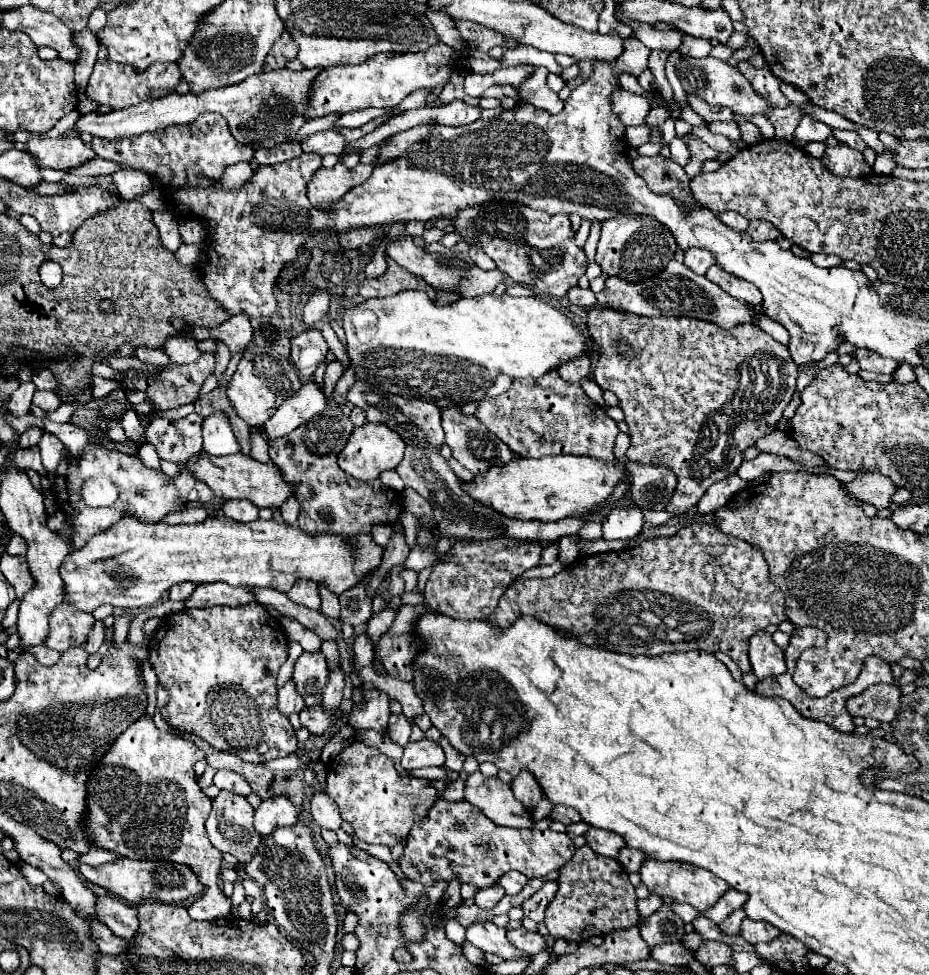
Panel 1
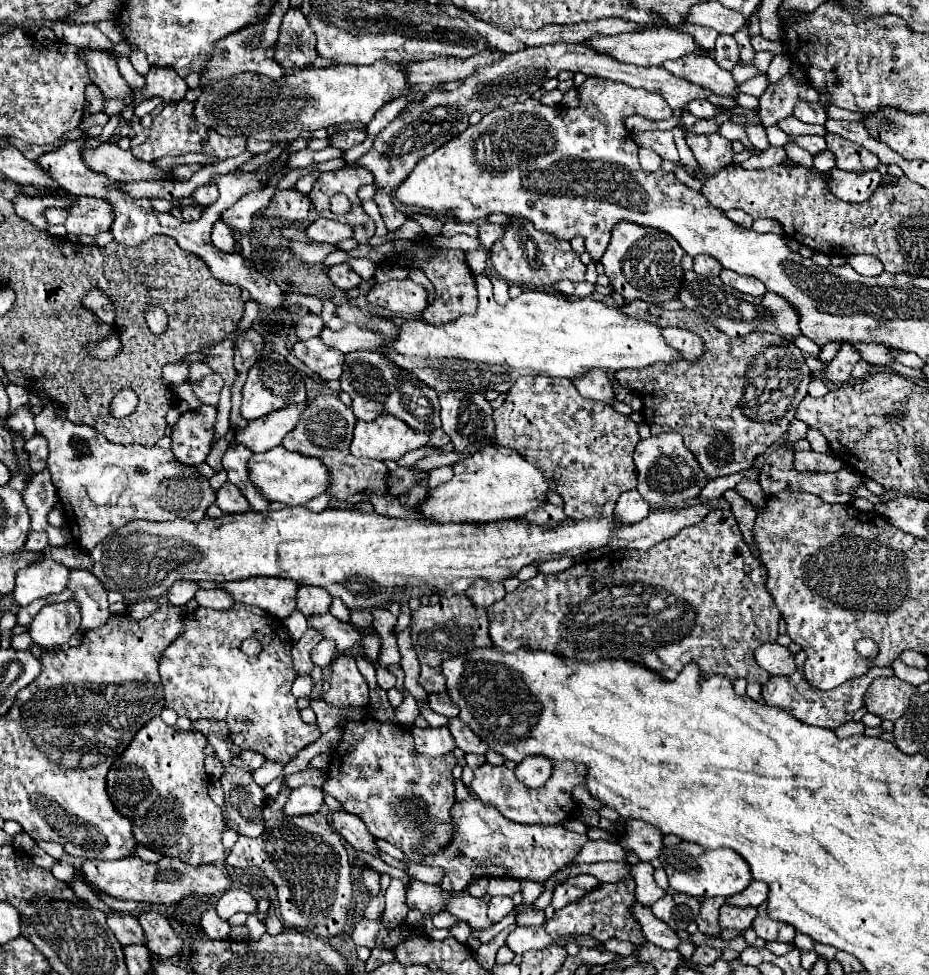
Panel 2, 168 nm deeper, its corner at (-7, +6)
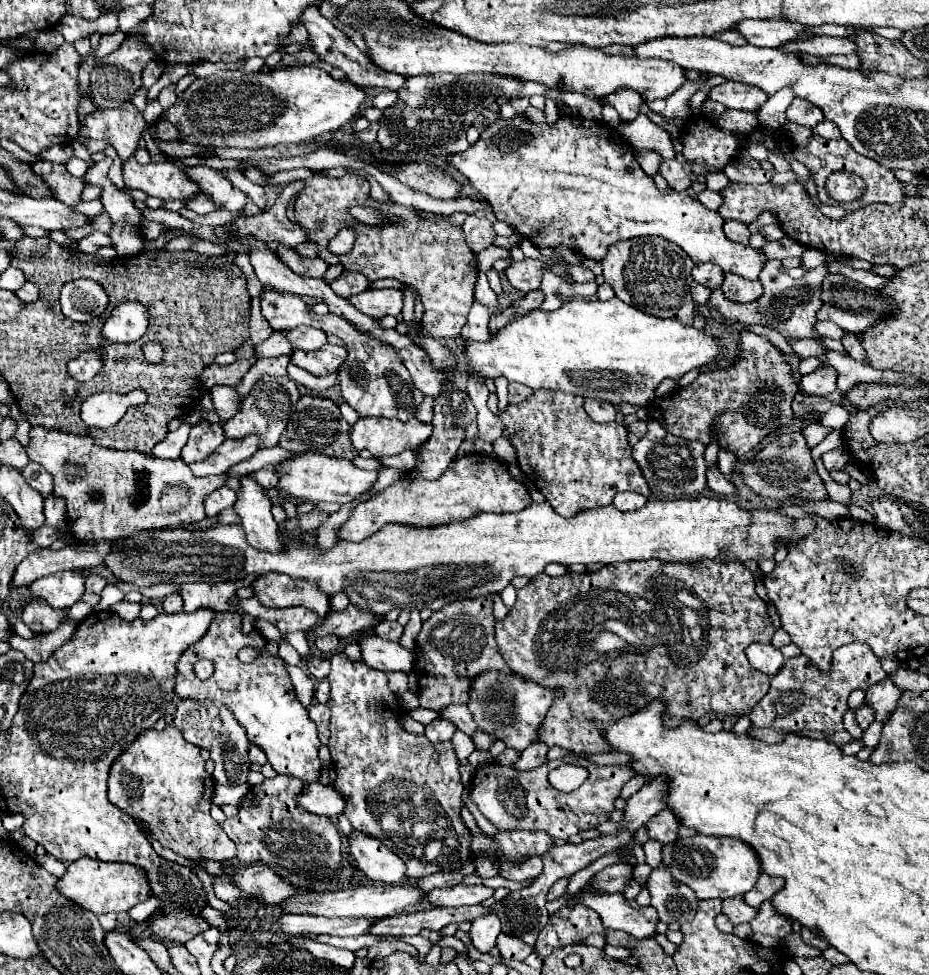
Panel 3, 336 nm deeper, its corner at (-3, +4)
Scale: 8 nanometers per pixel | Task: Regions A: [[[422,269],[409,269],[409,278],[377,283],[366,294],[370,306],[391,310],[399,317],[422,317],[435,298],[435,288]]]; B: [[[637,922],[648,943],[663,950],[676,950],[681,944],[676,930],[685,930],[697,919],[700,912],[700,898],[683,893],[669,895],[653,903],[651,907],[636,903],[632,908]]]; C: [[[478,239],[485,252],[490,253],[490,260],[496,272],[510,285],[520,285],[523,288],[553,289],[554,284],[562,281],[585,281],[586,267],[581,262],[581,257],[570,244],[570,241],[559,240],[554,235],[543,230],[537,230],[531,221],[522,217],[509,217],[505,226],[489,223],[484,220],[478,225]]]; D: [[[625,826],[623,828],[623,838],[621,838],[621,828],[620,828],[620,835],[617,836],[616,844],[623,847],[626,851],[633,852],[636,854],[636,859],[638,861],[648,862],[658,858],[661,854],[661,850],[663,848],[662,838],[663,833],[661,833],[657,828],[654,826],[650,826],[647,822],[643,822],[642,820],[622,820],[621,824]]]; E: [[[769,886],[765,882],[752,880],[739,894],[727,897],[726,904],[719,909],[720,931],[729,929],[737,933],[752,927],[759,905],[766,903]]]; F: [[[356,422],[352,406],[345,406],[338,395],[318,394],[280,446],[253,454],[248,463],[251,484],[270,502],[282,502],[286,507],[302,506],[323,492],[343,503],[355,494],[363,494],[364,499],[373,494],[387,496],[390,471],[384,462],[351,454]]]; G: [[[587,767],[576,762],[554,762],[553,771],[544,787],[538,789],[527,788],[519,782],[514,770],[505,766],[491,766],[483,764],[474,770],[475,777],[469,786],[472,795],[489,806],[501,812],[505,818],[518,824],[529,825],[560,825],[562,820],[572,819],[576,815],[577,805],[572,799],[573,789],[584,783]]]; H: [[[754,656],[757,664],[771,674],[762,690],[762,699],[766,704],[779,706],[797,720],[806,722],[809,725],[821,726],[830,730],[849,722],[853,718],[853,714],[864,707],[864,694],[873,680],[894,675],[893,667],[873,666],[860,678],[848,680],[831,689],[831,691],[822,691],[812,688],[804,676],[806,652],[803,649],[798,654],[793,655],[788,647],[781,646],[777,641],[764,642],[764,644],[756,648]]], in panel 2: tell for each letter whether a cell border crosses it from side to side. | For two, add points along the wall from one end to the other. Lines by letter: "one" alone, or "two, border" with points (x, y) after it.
A: two, border (409, 278), (418, 283), (428, 293), (429, 305)
B: two, border (651, 907), (650, 911), (656, 917), (675, 930)
C: two, border (502, 226), (501, 236), (490, 248), (490, 252)
D: one
E: two, border (726, 903), (738, 906), (752, 905), (756, 908)
F: two, border (281, 445), (291, 451), (316, 457), (324, 465), (329, 472), (329, 483), (324, 491)
G: one
H: two, border (794, 655), (795, 669), (792, 673), (788, 675), (771, 675)

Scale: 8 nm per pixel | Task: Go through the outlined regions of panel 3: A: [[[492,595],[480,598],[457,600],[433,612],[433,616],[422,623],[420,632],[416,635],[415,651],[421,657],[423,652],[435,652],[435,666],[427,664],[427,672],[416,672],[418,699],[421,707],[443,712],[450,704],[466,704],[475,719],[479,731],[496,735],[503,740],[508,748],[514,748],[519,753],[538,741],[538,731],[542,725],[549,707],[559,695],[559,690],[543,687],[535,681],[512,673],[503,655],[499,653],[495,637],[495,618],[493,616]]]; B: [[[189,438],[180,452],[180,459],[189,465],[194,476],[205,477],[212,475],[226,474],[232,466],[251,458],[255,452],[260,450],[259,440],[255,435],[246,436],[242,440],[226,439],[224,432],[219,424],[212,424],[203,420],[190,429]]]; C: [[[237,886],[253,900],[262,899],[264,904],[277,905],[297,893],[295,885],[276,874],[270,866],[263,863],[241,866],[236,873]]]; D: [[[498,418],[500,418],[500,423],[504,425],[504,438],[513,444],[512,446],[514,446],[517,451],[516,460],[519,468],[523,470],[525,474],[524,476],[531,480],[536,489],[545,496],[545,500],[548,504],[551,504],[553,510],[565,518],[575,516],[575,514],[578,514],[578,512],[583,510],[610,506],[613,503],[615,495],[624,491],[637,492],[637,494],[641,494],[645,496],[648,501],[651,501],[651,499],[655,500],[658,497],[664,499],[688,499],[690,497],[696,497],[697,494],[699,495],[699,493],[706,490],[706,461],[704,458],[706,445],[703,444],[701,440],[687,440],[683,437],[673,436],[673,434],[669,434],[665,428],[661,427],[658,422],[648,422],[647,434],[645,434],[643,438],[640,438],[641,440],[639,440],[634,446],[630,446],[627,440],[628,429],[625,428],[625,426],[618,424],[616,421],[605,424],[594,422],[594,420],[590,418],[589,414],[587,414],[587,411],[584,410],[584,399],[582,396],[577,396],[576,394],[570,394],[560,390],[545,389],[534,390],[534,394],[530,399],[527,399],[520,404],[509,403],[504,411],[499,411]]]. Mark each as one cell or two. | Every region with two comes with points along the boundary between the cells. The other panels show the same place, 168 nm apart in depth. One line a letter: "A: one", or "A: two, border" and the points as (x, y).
A: two, border (511, 673), (497, 670), (482, 673), (471, 684), (467, 704)
B: two, border (226, 439), (205, 459), (188, 464)
C: one
D: two, border (632, 446), (632, 457), (641, 470), (648, 487), (658, 496)

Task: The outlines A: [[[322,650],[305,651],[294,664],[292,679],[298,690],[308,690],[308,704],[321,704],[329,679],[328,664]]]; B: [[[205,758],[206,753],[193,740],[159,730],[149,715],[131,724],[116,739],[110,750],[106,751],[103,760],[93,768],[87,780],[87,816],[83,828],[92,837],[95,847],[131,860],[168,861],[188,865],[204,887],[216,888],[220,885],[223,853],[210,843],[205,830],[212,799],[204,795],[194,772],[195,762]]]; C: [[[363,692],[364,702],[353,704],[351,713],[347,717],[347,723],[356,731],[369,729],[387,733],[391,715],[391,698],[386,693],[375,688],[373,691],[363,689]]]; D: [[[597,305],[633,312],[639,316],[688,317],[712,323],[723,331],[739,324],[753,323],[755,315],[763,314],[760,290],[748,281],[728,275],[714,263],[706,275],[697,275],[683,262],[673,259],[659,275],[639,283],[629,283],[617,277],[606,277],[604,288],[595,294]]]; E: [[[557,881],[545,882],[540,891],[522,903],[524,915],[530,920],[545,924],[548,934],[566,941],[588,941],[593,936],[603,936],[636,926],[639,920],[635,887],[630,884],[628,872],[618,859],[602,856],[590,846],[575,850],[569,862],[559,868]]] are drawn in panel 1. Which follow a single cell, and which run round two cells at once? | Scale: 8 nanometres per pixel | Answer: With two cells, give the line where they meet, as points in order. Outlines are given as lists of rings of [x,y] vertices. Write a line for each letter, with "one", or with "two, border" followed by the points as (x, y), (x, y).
A: one
B: one
C: one
D: two, border (705, 277), (719, 285), (730, 295), (760, 307)
E: two, border (557, 881), (558, 887), (545, 908), (543, 921)

